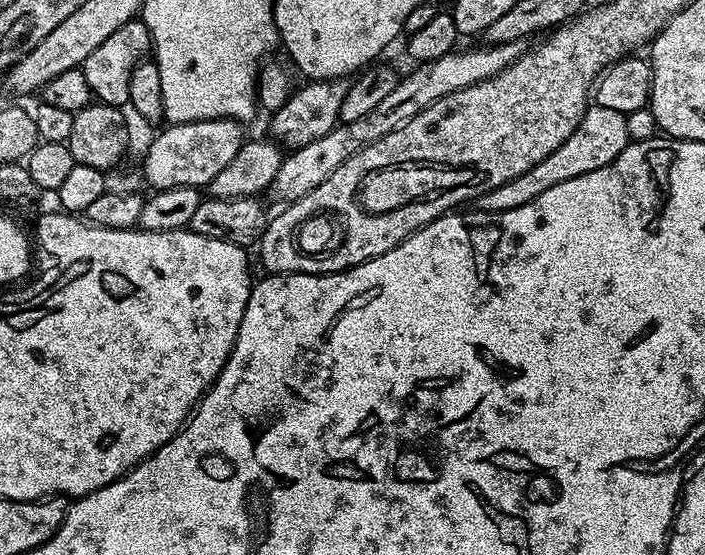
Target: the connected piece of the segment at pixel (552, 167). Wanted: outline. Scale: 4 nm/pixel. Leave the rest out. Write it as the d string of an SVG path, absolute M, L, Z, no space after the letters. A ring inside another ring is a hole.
M595 102L589 103L587 110L584 112L582 122L578 122L578 130L554 150L554 154L546 154L538 166L526 170L526 174L518 174L510 182L502 182L502 186L494 186L486 194L482 194L474 201L475 211L478 212L505 212L514 210L550 190L550 186L558 186L558 182L570 182L570 178L579 178L581 174L590 174L590 170L602 170L622 150L626 150L629 143L628 139L628 117L618 110L610 110L610 106L598 106Z

